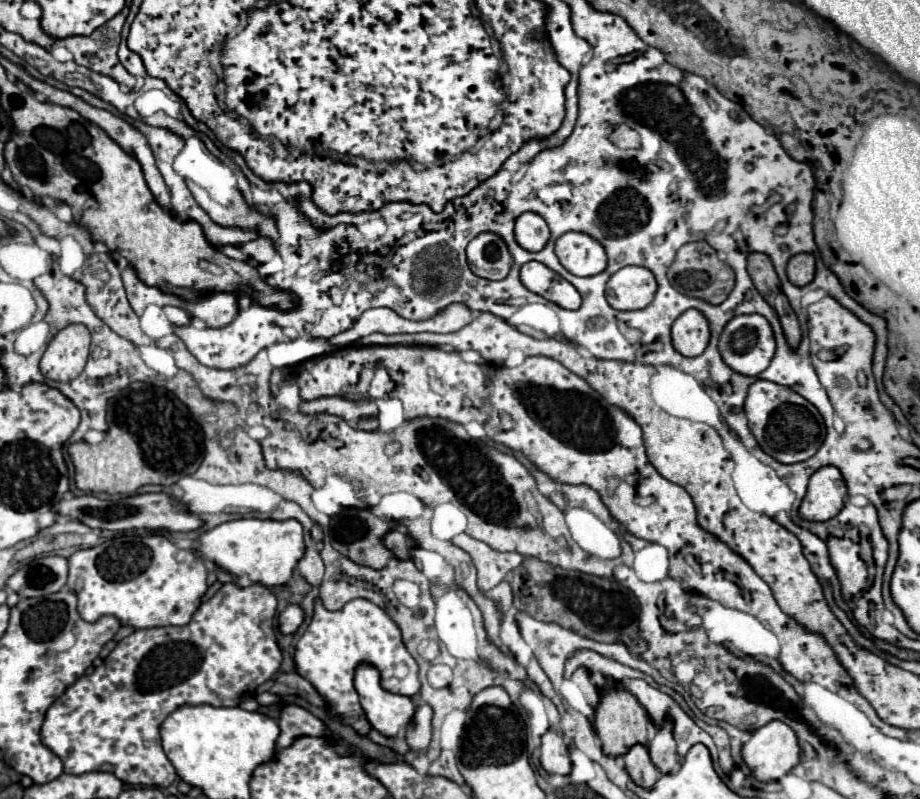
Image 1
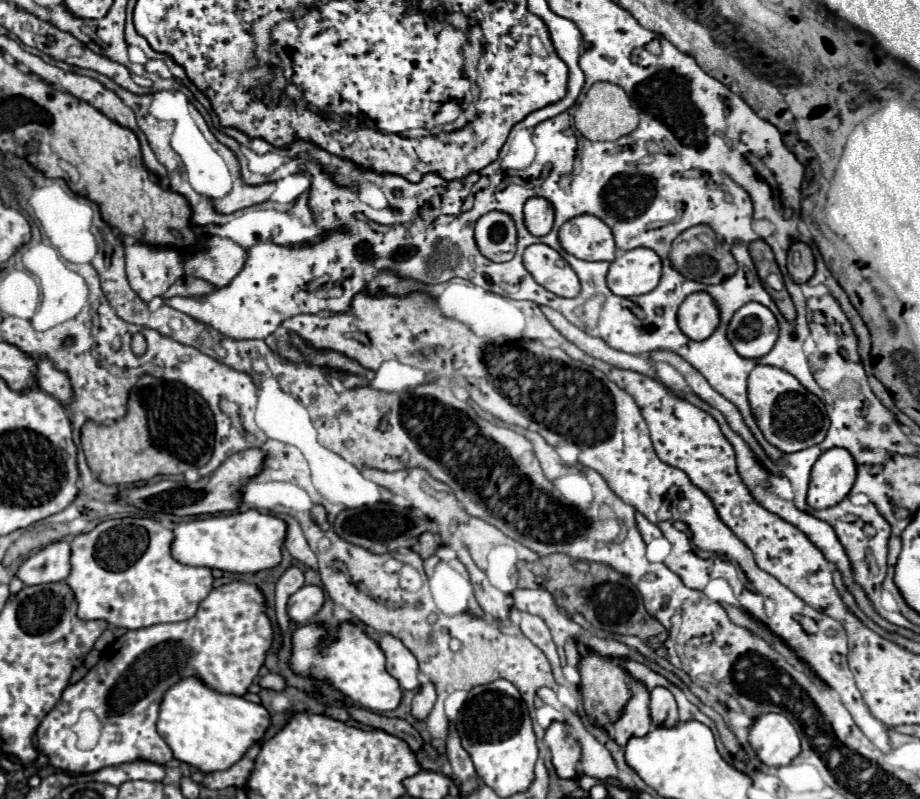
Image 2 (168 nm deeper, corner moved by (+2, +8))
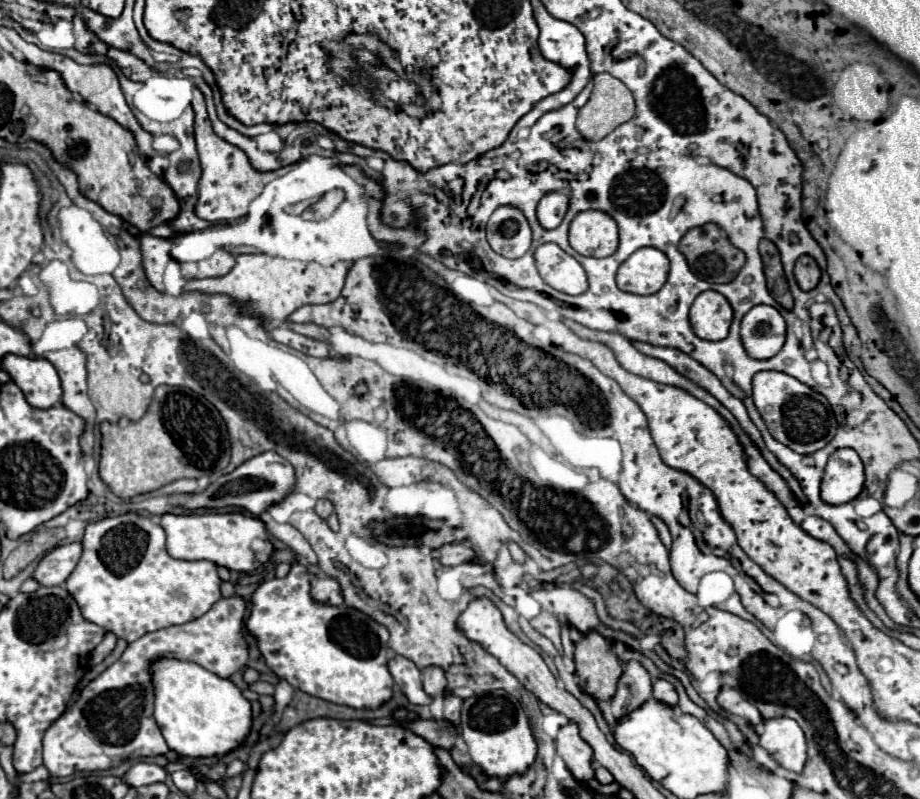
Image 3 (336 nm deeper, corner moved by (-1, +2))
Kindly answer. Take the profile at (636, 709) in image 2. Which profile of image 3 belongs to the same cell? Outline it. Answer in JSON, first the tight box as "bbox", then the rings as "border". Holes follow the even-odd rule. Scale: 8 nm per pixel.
{"bbox":[611,660,653,718],"border":[[[635,660],[625,662],[615,696],[611,698],[613,716],[621,718],[627,712],[639,708],[645,700],[651,698],[651,686],[653,686],[653,680],[639,662]]]}

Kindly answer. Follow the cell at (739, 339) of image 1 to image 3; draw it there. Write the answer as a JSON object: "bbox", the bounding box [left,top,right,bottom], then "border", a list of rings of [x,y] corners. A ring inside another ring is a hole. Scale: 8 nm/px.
{"bbox":[741,306,785,358],"border":[[[753,306],[741,320],[741,340],[751,358],[771,358],[785,344],[785,320],[773,306]]]}

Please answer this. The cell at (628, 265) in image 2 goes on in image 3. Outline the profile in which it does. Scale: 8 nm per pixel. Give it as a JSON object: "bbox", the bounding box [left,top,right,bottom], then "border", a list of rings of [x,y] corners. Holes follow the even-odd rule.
{"bbox":[617,248,669,294],"border":[[[639,248],[617,270],[617,286],[631,294],[655,294],[667,280],[669,258],[657,248]]]}

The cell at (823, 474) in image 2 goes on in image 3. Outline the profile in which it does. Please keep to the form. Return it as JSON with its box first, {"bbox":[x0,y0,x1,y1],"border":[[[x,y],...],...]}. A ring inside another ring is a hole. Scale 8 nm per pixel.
{"bbox":[821,448,865,504],"border":[[[851,448],[835,450],[829,456],[821,480],[821,498],[827,504],[845,504],[855,500],[863,490],[865,474],[861,458]]]}

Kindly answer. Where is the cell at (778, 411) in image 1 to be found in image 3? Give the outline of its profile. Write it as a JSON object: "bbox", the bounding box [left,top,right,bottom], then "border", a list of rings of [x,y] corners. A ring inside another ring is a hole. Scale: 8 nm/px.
{"bbox":[753,372,837,454],"border":[[[757,372],[753,376],[753,402],[773,438],[799,454],[813,454],[825,448],[837,432],[837,420],[827,398],[783,372]]]}

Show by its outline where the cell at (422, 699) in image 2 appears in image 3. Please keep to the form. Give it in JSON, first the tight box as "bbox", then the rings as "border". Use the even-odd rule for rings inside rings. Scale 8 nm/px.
{"bbox":[423,666,447,698],"border":[[[427,666],[427,670],[423,670],[423,688],[433,698],[447,688],[447,678],[441,666]]]}

